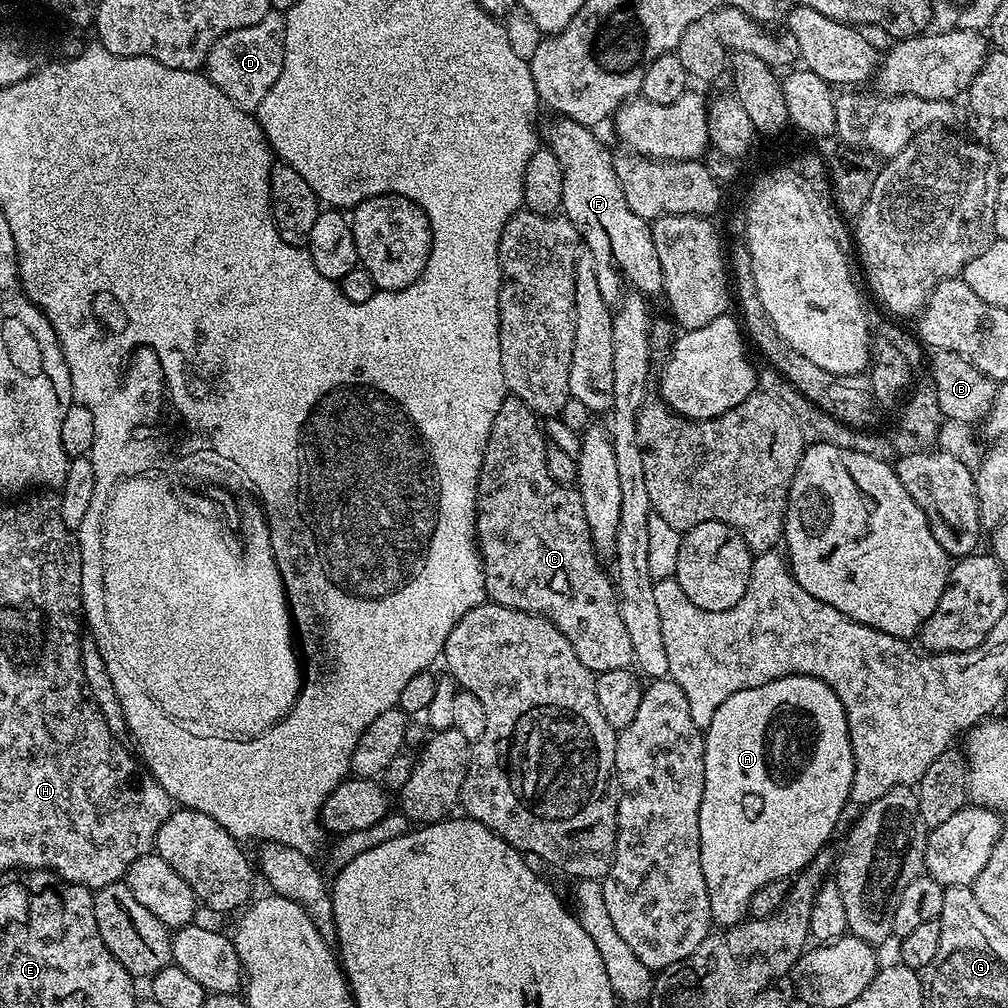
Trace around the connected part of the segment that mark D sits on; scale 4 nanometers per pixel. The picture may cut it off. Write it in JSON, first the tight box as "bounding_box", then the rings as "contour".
{"bounding_box":[206,10,286,113],"contour":[[[270,10],[262,22],[254,22],[254,26],[242,26],[219,36],[210,50],[206,65],[208,79],[245,112],[255,113],[262,98],[266,98],[270,86],[278,82],[278,74],[282,74],[286,38],[284,17],[285,13]]]}

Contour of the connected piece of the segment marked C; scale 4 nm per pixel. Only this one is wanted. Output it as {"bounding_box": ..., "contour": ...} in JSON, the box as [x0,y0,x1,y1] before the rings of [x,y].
{"bounding_box":[476,394,633,674],"contour":[[[511,394],[505,395],[502,406],[498,406],[498,414],[494,414],[494,426],[490,426],[490,438],[484,451],[482,470],[478,478],[478,490],[476,491],[476,542],[480,549],[480,562],[484,566],[484,588],[486,596],[491,603],[501,604],[507,608],[517,608],[523,612],[534,612],[538,616],[546,617],[560,633],[568,639],[570,646],[574,646],[574,654],[578,654],[578,662],[586,666],[593,674],[599,674],[606,670],[622,670],[633,663],[632,647],[630,646],[630,634],[626,634],[626,626],[622,626],[622,614],[616,586],[611,575],[604,573],[601,557],[596,547],[592,544],[590,534],[590,522],[586,522],[586,510],[582,506],[582,498],[575,487],[554,482],[550,478],[550,470],[546,470],[546,450],[549,441],[545,437],[545,429],[536,413]]]}

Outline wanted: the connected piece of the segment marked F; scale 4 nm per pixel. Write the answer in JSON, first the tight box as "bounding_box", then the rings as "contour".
{"bounding_box":[547,118,664,306],"contour":[[[556,118],[548,128],[547,147],[558,158],[558,166],[562,166],[562,202],[560,208],[563,215],[567,216],[573,226],[578,230],[580,239],[594,254],[594,266],[598,274],[598,290],[602,290],[602,298],[612,306],[619,301],[626,285],[623,280],[629,280],[635,291],[644,293],[645,297],[659,297],[664,290],[662,266],[658,262],[658,250],[654,250],[654,238],[649,221],[638,218],[626,206],[626,198],[622,194],[622,186],[614,174],[612,165],[613,153],[608,153],[608,148],[595,136],[593,129],[587,124],[579,124],[573,120]]]}

